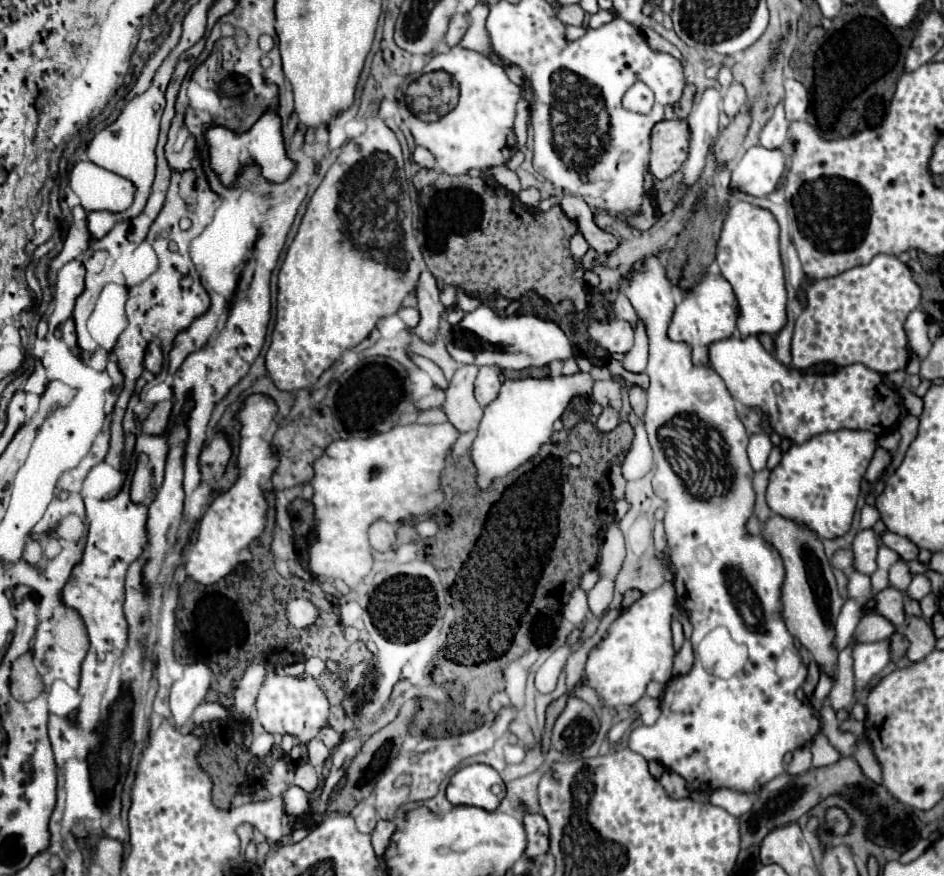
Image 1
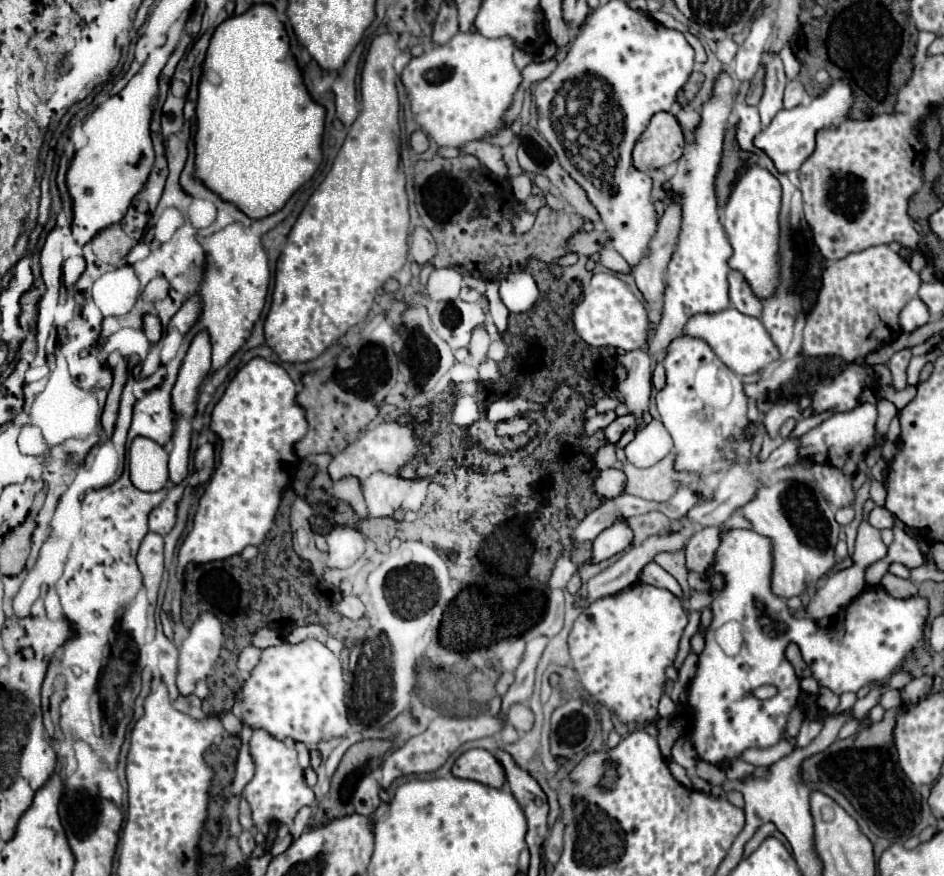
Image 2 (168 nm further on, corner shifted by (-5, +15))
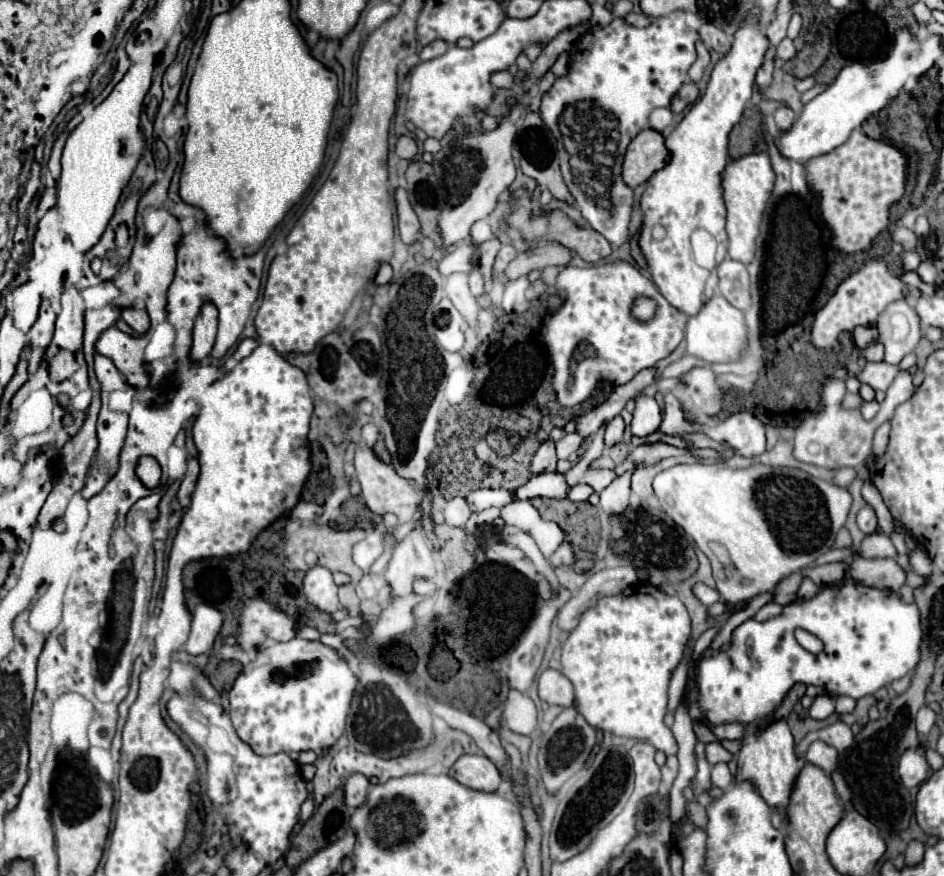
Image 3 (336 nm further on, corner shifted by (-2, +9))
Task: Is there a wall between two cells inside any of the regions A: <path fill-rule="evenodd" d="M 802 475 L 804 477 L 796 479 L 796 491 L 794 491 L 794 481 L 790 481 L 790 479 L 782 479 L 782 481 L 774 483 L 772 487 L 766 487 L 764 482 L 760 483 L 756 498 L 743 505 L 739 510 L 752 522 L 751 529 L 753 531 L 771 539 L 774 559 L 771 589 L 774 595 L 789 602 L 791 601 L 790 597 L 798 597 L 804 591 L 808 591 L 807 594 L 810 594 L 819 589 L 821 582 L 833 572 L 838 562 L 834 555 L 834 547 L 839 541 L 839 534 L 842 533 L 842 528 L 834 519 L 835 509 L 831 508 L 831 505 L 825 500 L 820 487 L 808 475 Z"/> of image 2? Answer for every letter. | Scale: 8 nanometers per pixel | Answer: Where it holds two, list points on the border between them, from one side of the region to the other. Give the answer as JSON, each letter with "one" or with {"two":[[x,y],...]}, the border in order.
{"A":"one"}

